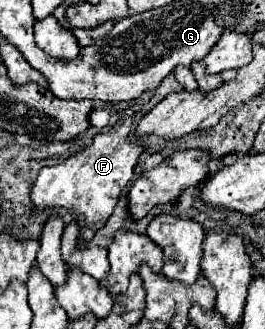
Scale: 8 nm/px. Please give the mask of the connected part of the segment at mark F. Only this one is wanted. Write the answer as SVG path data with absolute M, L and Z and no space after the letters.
M122 119L108 133L96 135L92 145L86 147L84 151L72 155L60 165L42 167L30 191L32 211L38 213L44 209L68 209L74 215L84 217L82 239L88 243L92 235L100 227L104 227L104 223L112 215L120 191L132 179L132 171L138 163L140 153L144 151L142 145L130 139L130 133L132 133L132 119Z

